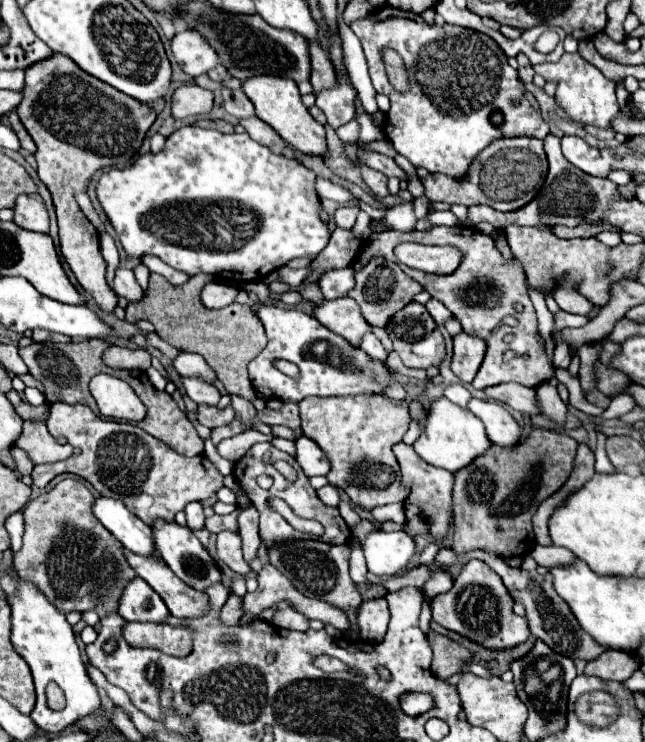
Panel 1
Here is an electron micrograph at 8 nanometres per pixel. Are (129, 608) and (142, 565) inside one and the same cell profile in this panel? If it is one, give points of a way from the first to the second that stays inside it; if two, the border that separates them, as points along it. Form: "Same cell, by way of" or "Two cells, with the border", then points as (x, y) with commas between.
Two cells, with the border (137, 577), (145, 580), (160, 595), (164, 604), (168, 607), (170, 615)

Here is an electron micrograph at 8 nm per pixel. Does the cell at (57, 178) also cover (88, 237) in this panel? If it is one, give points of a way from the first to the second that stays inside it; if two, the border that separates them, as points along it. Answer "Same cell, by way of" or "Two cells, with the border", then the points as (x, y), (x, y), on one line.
Same cell, by way of (61, 211)

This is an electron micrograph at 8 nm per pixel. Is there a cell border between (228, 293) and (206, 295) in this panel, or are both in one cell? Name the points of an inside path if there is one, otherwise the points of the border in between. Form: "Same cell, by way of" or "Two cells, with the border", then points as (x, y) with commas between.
Same cell, by way of (218, 299)

